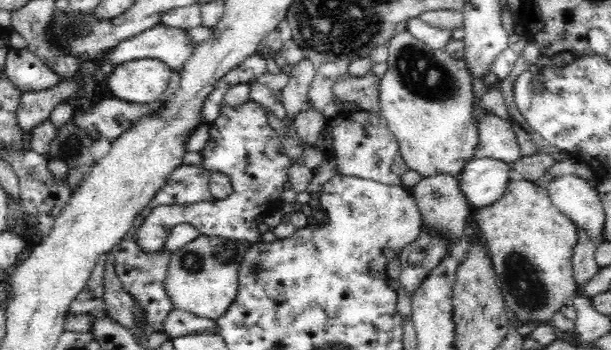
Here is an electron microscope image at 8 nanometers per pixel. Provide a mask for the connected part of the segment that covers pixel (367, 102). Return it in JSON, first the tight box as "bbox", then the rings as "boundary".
{"bbox":[332,72,380,113],"boundary":[[[349,72],[337,78],[332,87],[334,97],[340,101],[355,102],[361,109],[380,113],[379,76],[367,73],[363,77],[355,77]]]}

